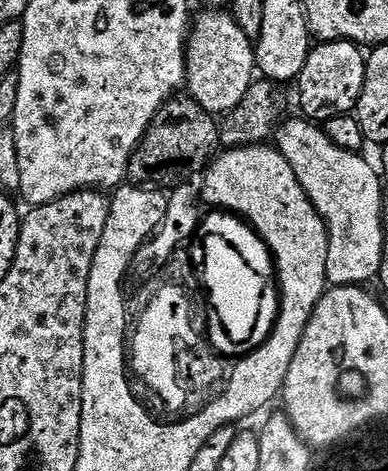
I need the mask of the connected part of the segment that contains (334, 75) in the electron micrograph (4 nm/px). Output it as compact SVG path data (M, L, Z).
M341 39L337 43L318 42L307 57L307 65L301 70L300 114L310 121L337 121L348 113L356 112L357 102L363 93L366 56L361 55L358 44Z

